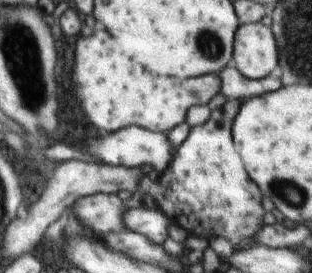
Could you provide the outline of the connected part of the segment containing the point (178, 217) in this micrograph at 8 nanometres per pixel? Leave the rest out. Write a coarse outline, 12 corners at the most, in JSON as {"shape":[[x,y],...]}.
{"shape":[[226,99],[136,191],[189,236],[248,244],[262,194]]}

